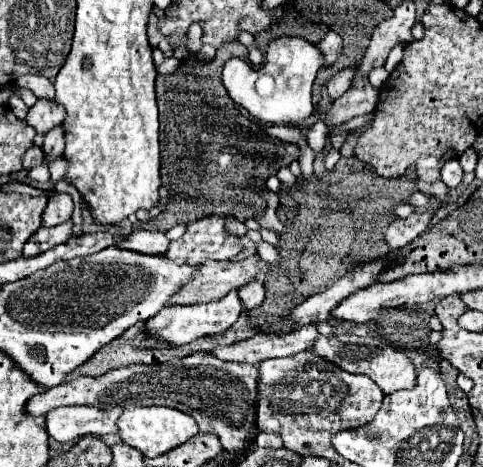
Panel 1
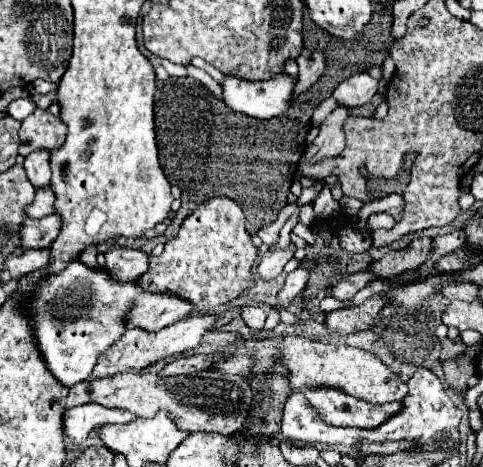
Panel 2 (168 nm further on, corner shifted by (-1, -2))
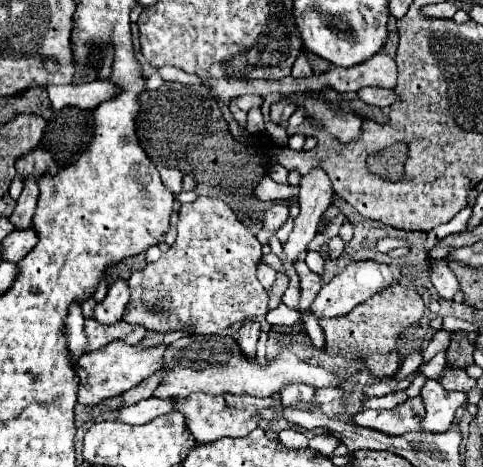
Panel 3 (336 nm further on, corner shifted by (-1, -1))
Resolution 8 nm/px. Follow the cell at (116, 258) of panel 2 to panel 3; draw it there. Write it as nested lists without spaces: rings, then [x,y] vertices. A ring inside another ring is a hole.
[[[117,277],[111,285],[109,285],[109,291],[107,291],[107,297],[97,303],[95,307],[95,319],[105,323],[105,325],[111,325],[115,321],[119,321],[123,317],[123,311],[125,311],[125,305],[129,303],[129,287],[127,287],[127,279],[125,277]]]

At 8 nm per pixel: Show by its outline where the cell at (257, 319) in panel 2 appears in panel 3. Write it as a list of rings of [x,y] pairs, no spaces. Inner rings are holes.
[[[247,321],[247,323],[243,323],[241,329],[239,329],[239,337],[237,337],[237,341],[239,341],[241,351],[243,351],[249,359],[255,357],[255,347],[257,347],[259,331],[261,331],[259,321]]]

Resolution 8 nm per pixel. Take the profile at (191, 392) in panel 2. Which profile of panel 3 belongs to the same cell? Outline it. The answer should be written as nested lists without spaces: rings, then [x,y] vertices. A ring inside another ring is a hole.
[[[193,393],[189,397],[173,397],[175,411],[185,415],[187,427],[197,443],[211,443],[221,437],[243,437],[257,427],[257,415],[265,407],[273,407],[275,401],[271,397],[259,399],[253,395],[207,395],[207,393]]]

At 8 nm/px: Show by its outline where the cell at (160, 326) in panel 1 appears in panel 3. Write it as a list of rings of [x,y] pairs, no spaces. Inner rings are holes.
[[[115,341],[109,343],[107,347],[101,347],[99,351],[91,351],[85,353],[79,359],[79,365],[75,365],[75,373],[79,377],[79,403],[83,405],[97,405],[107,397],[113,395],[121,395],[125,391],[129,391],[131,387],[135,387],[137,383],[141,383],[145,377],[153,375],[159,367],[163,367],[163,353],[165,353],[165,345],[153,345],[153,347],[143,347],[141,343],[137,345],[129,345],[123,341]]]

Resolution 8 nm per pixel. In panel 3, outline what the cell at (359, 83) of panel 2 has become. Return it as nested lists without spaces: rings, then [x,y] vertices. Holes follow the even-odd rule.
[[[363,87],[363,91],[359,91],[357,97],[367,105],[377,105],[377,107],[385,107],[397,101],[397,95],[393,93],[393,89],[383,89],[383,87]]]

